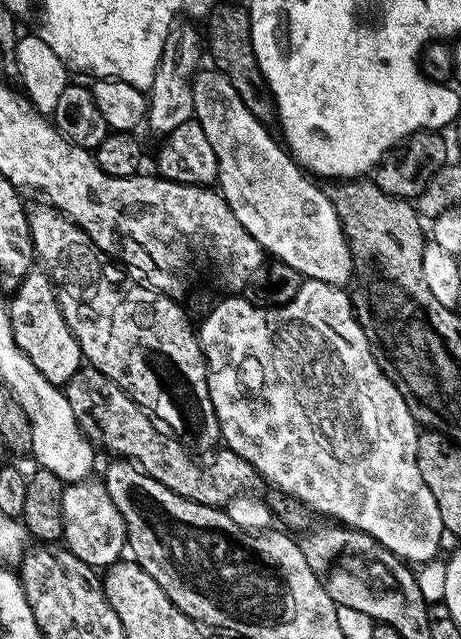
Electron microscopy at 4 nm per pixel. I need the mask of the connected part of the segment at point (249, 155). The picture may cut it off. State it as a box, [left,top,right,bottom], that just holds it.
[192,69,355,288]

